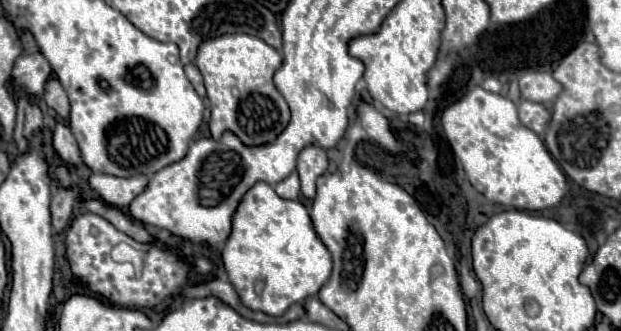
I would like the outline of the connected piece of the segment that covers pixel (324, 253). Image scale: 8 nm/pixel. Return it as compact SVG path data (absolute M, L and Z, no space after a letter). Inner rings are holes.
M262 181L246 191L232 215L232 233L224 245L222 263L240 301L268 315L282 315L292 303L316 295L332 271L330 251L312 229L306 207L278 197Z

